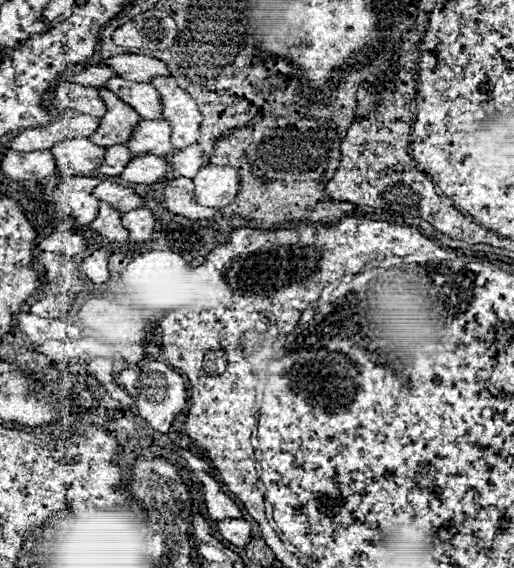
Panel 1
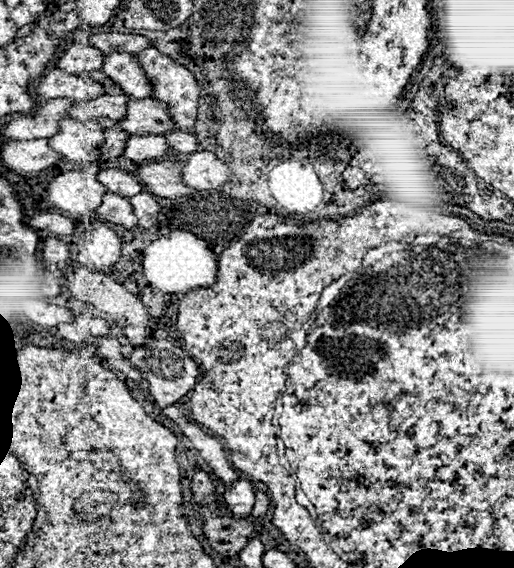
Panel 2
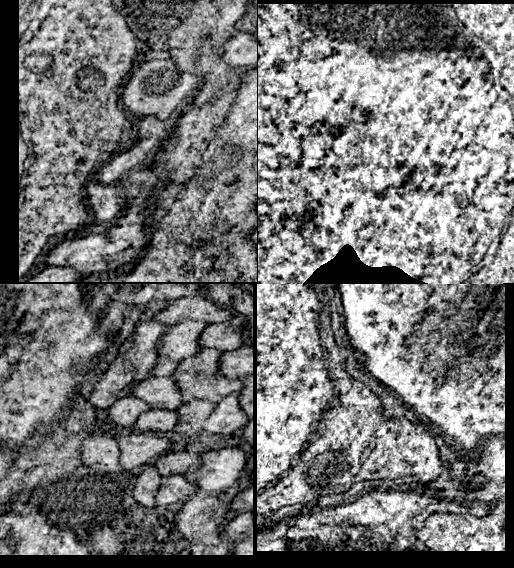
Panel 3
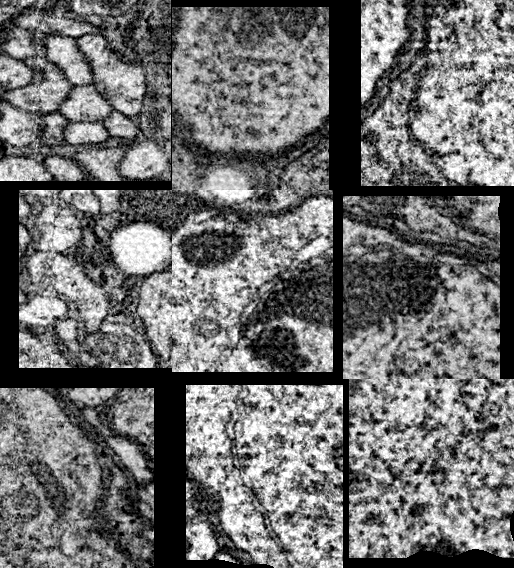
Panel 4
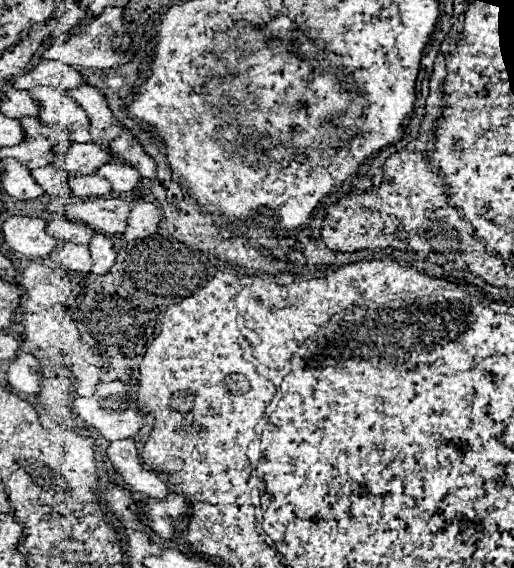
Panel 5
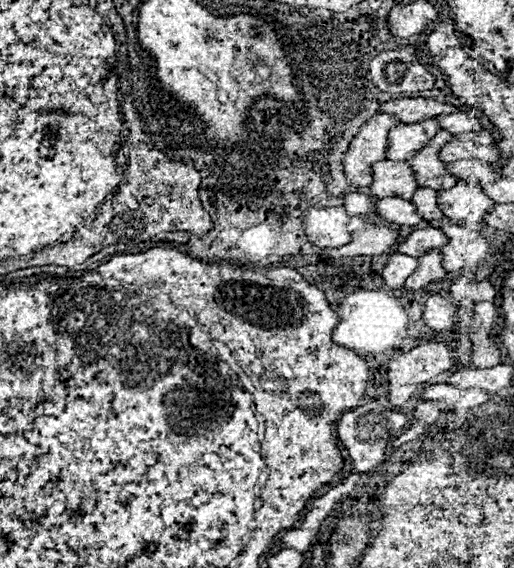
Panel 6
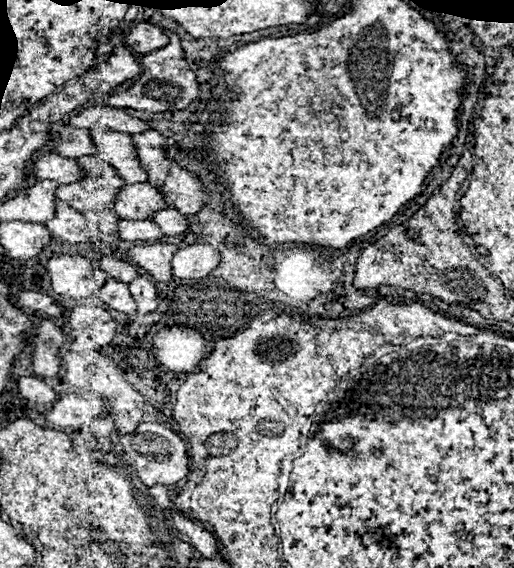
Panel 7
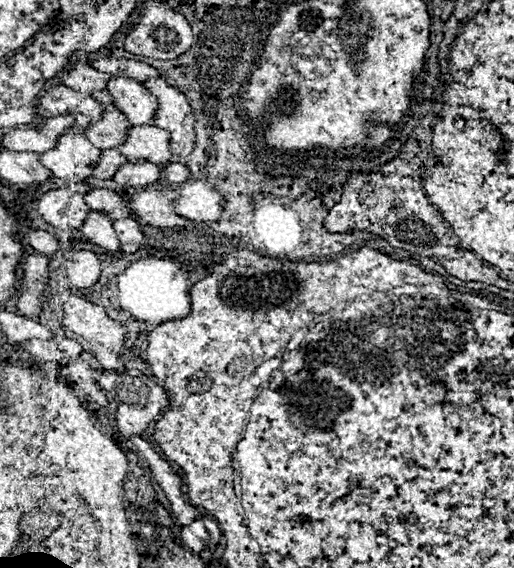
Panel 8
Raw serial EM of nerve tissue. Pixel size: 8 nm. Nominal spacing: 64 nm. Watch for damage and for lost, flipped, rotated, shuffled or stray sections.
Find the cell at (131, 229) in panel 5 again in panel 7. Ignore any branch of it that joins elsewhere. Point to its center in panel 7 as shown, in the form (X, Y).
(195, 262)

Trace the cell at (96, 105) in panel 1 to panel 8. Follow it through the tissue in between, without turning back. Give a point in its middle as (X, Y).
(60, 100)

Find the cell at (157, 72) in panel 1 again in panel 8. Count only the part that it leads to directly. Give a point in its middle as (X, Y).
(133, 69)

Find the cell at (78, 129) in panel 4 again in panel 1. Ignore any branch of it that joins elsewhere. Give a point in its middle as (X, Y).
(144, 170)

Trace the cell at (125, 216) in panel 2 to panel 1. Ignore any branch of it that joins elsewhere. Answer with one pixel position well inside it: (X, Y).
(109, 223)

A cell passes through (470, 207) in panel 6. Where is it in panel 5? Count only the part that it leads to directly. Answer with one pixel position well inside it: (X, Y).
(18, 182)

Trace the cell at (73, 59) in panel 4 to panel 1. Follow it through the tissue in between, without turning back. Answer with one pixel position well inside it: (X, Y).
(146, 101)

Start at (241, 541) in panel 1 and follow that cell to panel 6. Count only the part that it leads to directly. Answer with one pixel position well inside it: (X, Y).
(286, 562)

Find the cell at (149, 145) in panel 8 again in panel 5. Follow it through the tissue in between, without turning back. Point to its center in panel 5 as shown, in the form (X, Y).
(81, 160)

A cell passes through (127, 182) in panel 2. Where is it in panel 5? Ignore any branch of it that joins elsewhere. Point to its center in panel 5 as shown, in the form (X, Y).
(78, 233)

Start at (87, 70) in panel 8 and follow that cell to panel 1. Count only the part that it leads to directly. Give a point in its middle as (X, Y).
(98, 77)

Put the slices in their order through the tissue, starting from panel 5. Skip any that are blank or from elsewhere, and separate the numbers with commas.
5, 3, 7, 4, 2, 8, 6, 1

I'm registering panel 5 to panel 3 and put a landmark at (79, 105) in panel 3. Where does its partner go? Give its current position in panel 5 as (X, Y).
(198, 426)

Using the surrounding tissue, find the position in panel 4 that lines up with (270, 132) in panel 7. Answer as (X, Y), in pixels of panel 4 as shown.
(195, 49)

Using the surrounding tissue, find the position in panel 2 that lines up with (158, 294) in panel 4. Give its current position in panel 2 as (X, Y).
(195, 308)

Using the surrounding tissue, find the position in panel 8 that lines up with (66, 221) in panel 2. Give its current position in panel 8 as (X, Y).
(45, 239)

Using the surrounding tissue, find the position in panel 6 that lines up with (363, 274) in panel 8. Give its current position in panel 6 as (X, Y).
(166, 276)

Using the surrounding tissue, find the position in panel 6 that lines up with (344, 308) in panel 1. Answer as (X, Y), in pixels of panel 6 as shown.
(182, 336)

